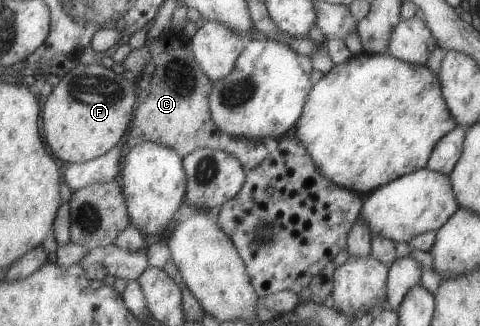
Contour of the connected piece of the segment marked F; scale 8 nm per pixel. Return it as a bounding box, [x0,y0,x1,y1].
[41,65,136,163]

